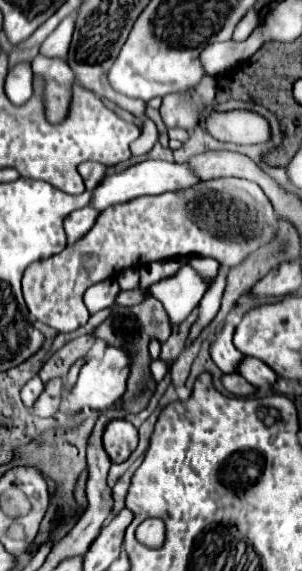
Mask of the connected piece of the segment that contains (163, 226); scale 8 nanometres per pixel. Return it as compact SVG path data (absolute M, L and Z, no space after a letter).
M215 178L207 182L197 182L195 186L181 188L175 192L165 192L159 196L141 196L129 204L119 204L107 208L99 214L93 230L85 234L77 244L67 246L57 256L45 258L37 264L31 264L23 274L23 298L33 318L55 328L57 332L73 332L79 326L85 326L89 320L89 310L83 304L83 294L89 286L107 280L119 274L125 268L145 266L157 260L169 260L179 256L209 256L219 264L235 266L247 254L263 246L277 230L275 210L265 196L265 192L249 180L243 178Z

